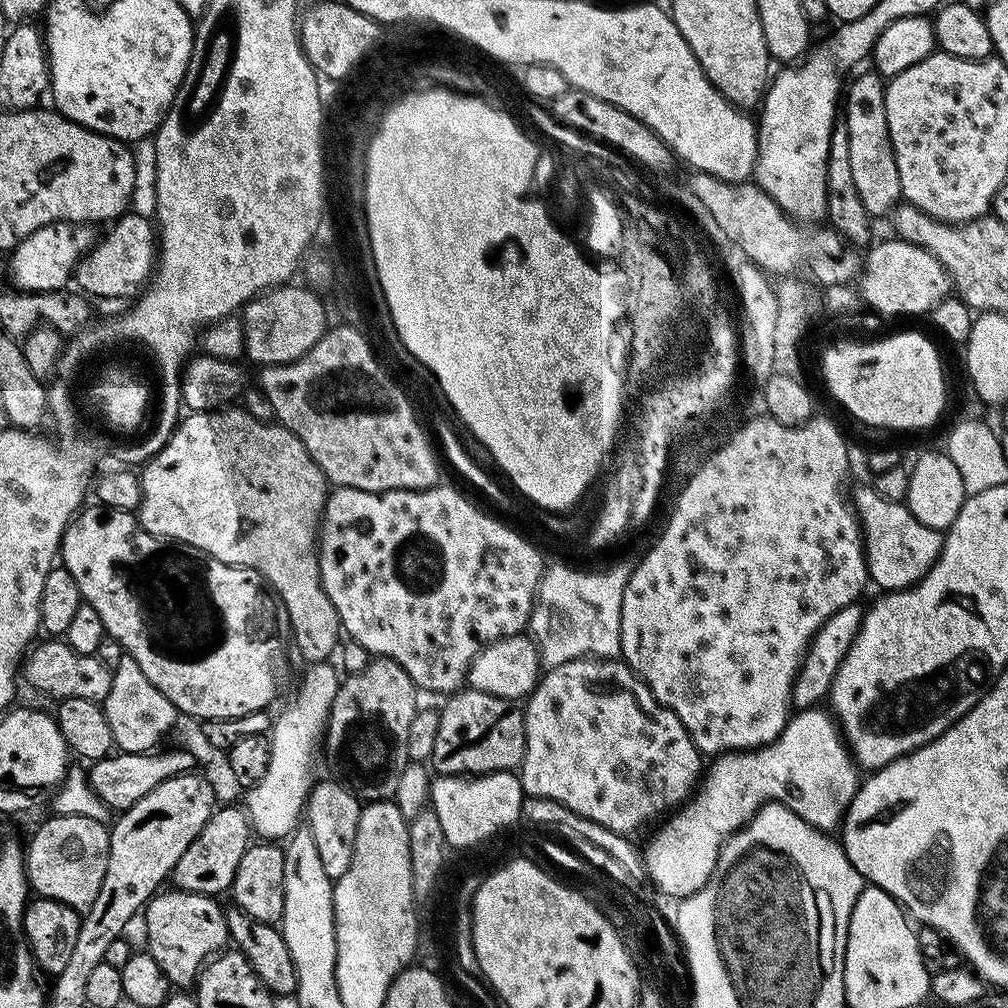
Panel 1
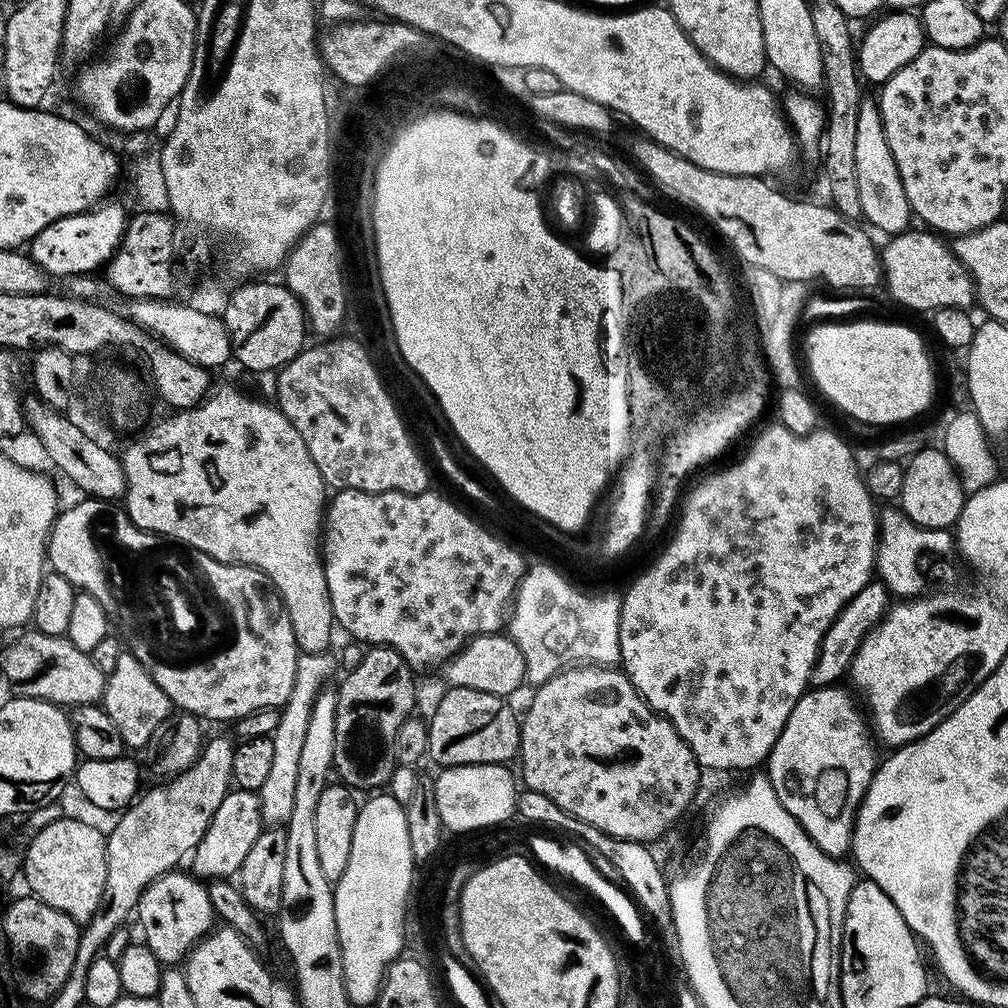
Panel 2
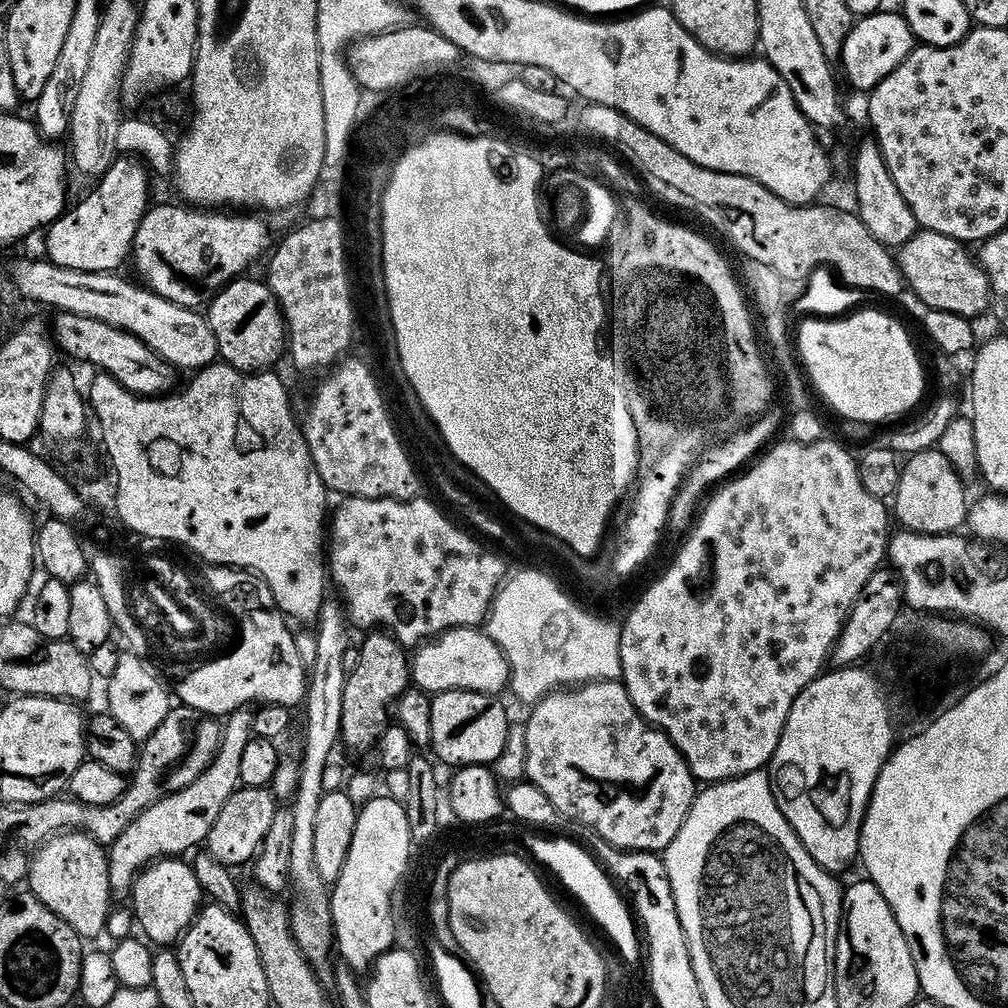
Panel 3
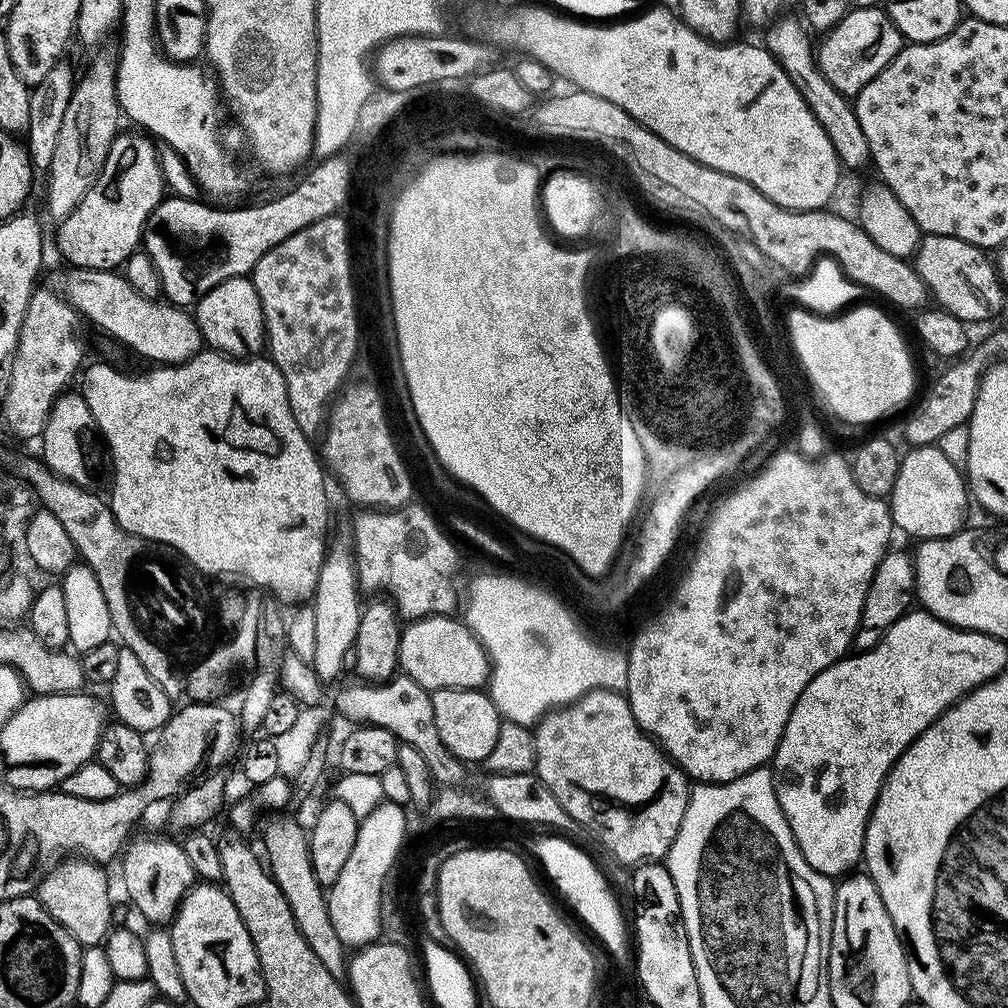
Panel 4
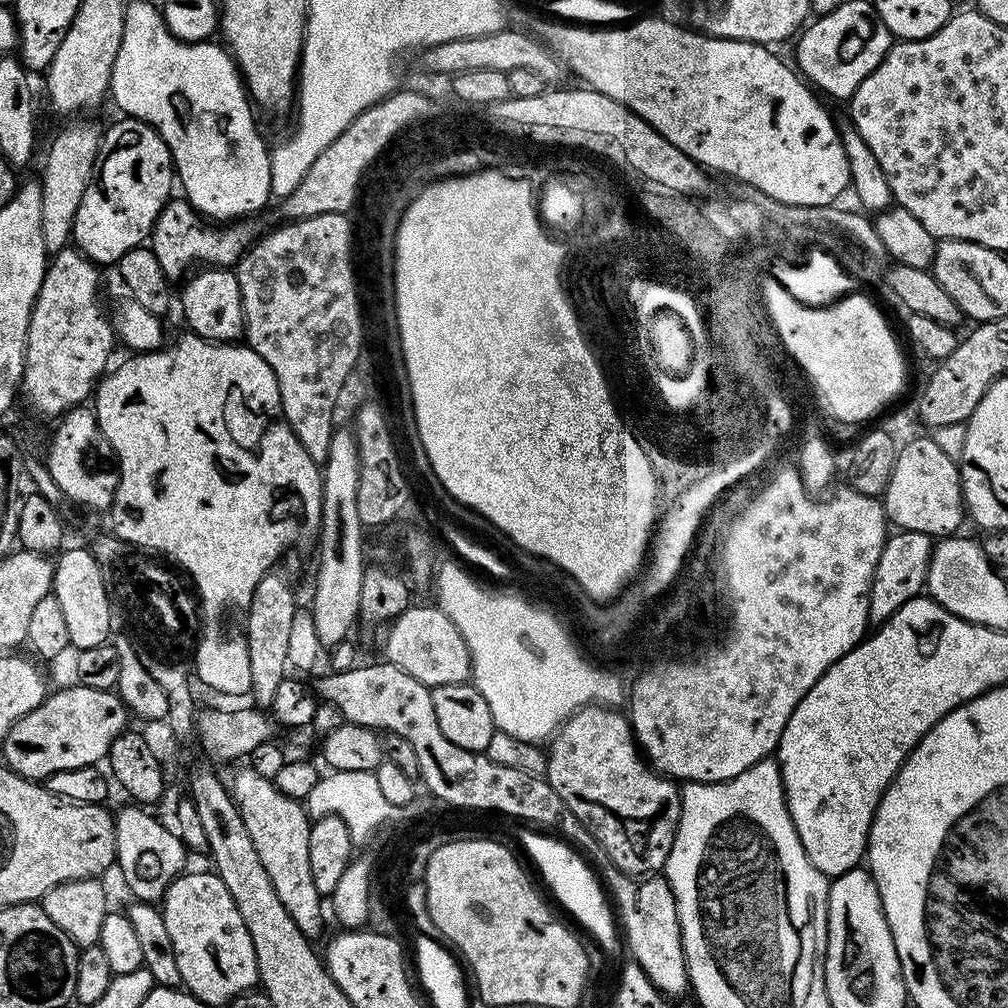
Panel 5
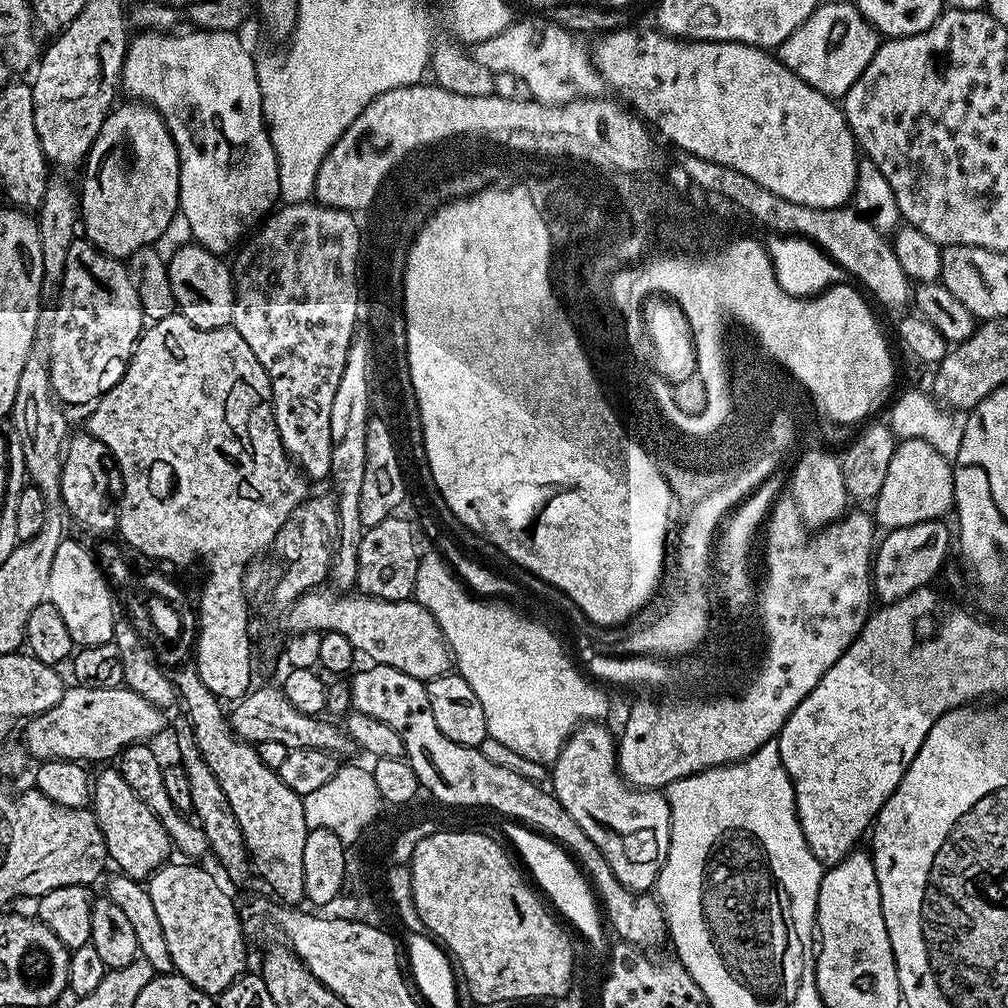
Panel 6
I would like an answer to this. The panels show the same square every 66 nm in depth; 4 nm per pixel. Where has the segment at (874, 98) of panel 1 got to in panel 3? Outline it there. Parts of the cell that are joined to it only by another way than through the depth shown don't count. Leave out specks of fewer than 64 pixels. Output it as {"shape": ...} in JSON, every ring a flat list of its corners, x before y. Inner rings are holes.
{"shape":[[868,138,861,142,856,156,854,152,854,168,855,164,856,205,854,208,866,230,870,230,870,234,874,234,874,238,878,238,878,242,886,246,899,246,906,243,917,232,918,225,910,206,906,206,906,198,902,198,898,186,894,186,894,178,890,178,890,170,875,139]]}

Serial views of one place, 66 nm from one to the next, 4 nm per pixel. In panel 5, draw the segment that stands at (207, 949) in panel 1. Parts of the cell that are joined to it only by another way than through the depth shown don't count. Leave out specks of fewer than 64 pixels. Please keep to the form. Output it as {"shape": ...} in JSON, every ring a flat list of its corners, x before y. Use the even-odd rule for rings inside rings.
{"shape":[[131,806,115,813,116,821,116,860,115,867,124,875,124,884,140,902,160,902,164,891,175,882,176,877,185,871,186,849,179,835,171,827,167,828,160,820,151,816,144,806]]}

